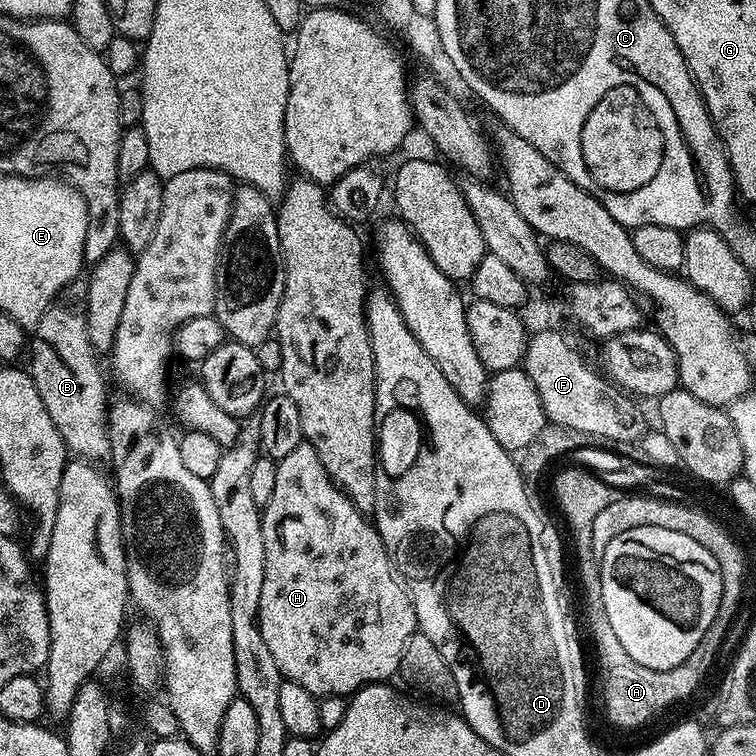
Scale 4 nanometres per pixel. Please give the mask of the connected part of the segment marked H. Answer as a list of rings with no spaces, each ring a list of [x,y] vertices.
[[[302,442],[294,446],[294,450],[286,454],[286,458],[278,461],[274,474],[274,491],[271,492],[268,501],[262,505],[260,521],[262,522],[262,542],[266,542],[266,578],[262,582],[262,598],[260,599],[260,633],[262,642],[266,642],[274,662],[278,662],[281,677],[298,682],[298,686],[306,686],[306,690],[313,692],[317,698],[325,696],[348,698],[368,684],[383,684],[391,681],[397,675],[408,640],[418,632],[416,608],[412,604],[412,597],[405,581],[402,576],[400,581],[400,576],[396,573],[391,558],[388,557],[391,556],[390,550],[377,534],[375,523],[365,513],[359,512],[350,502],[347,494],[328,477],[314,446]]]

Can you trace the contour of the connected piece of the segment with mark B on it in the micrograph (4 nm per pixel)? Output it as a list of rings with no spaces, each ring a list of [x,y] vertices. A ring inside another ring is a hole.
[[[59,302],[41,312],[30,336],[32,368],[30,375],[50,422],[64,439],[64,447],[73,457],[89,462],[101,462],[114,452],[108,437],[108,410],[110,395],[104,389],[98,353],[87,337],[85,313],[78,307],[67,308]]]

